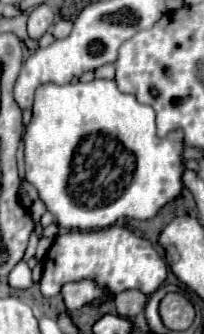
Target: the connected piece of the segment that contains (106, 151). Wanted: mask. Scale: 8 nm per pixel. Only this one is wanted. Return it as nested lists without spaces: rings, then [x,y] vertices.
[[[94,79],[90,83],[44,85],[36,91],[32,121],[24,133],[26,181],[32,183],[48,211],[56,215],[60,227],[66,229],[104,229],[122,217],[152,219],[170,201],[182,197],[184,191],[184,137],[174,129],[166,137],[156,135],[154,109],[138,103],[134,95],[118,91],[114,81]]]

